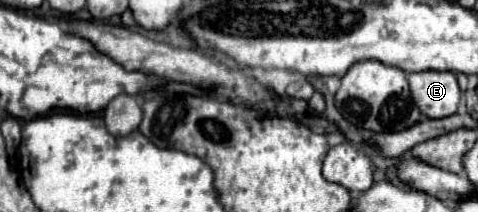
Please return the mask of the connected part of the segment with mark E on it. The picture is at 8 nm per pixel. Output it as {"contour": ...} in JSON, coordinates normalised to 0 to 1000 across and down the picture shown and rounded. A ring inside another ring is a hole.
{"contour":[[[885,335],[856,344],[860,448],[885,542],[897,561],[927,561],[956,533],[964,420],[952,344],[939,335]]]}

